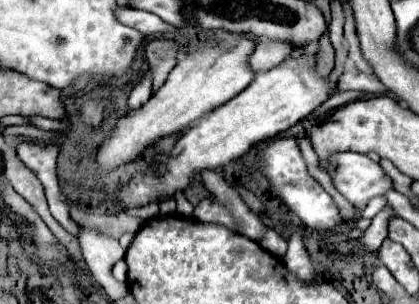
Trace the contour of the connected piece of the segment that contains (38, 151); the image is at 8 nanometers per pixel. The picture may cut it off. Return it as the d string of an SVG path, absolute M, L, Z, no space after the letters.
M19 143L17 147L17 157L37 175L37 179L43 183L45 187L45 195L47 195L47 201L49 201L49 209L51 209L51 215L73 235L79 235L79 227L71 221L69 217L69 209L67 209L67 203L63 203L65 197L61 197L61 191L59 191L59 183L57 183L57 177L55 177L55 163L57 163L57 153L59 153L59 147L55 143Z

